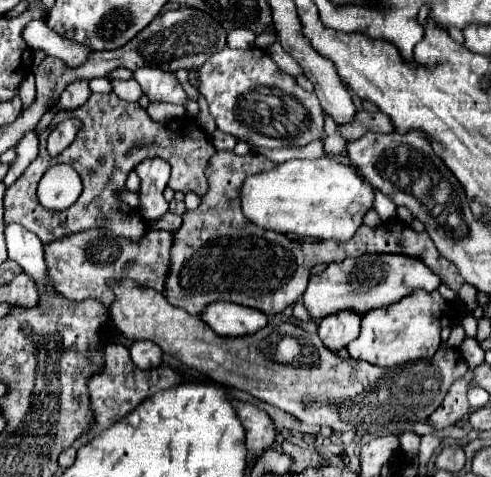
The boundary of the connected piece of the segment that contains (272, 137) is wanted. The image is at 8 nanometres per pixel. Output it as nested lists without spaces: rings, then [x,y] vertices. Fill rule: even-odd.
[[[223,49],[221,53],[213,55],[211,61],[205,63],[205,67],[199,69],[199,91],[207,99],[209,113],[213,115],[217,127],[237,139],[251,141],[255,145],[277,149],[277,147],[293,147],[293,145],[307,145],[309,141],[323,139],[323,111],[317,101],[315,93],[303,91],[291,75],[279,71],[275,61],[263,49],[257,49],[257,55],[253,49],[241,51],[241,49]]]

